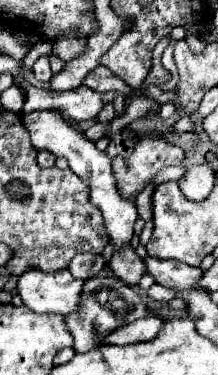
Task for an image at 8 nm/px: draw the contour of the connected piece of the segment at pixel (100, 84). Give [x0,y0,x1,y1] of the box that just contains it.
[84,65,130,95]

